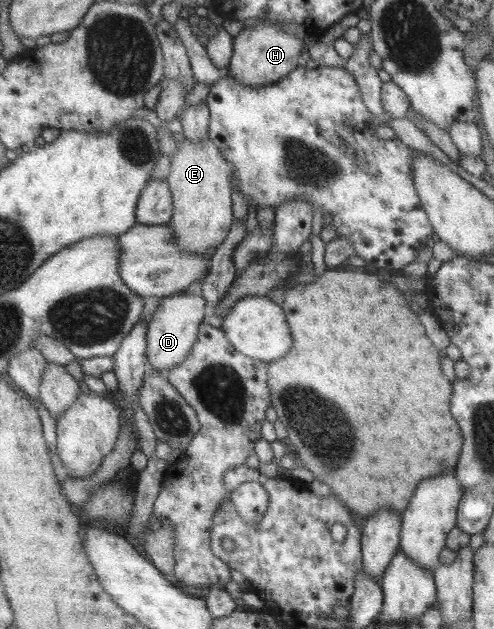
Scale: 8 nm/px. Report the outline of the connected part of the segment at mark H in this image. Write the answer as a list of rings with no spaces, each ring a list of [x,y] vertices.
[[[270,21],[254,27],[243,27],[234,37],[233,43],[233,55],[225,70],[227,75],[231,75],[232,79],[245,86],[275,83],[302,63],[303,38],[285,32],[280,22]]]

